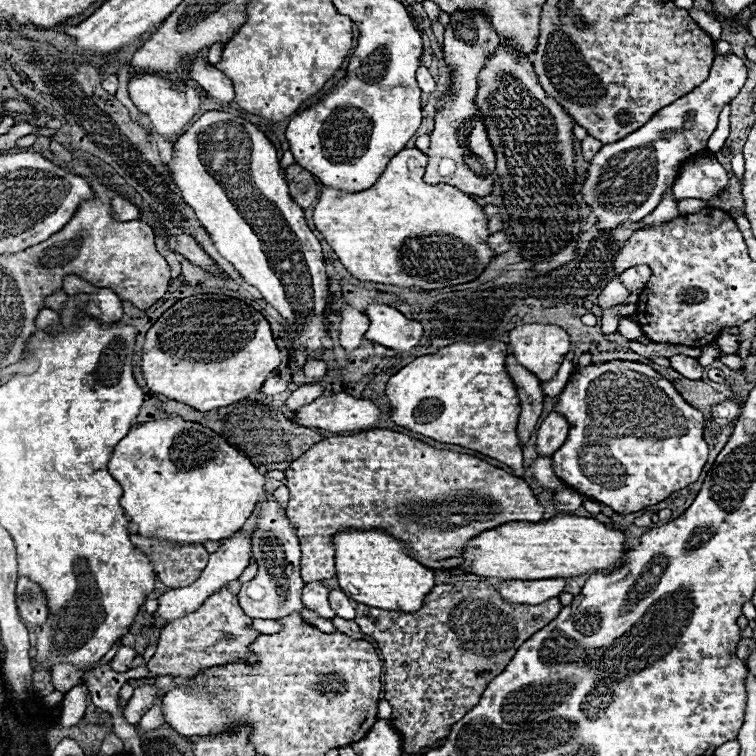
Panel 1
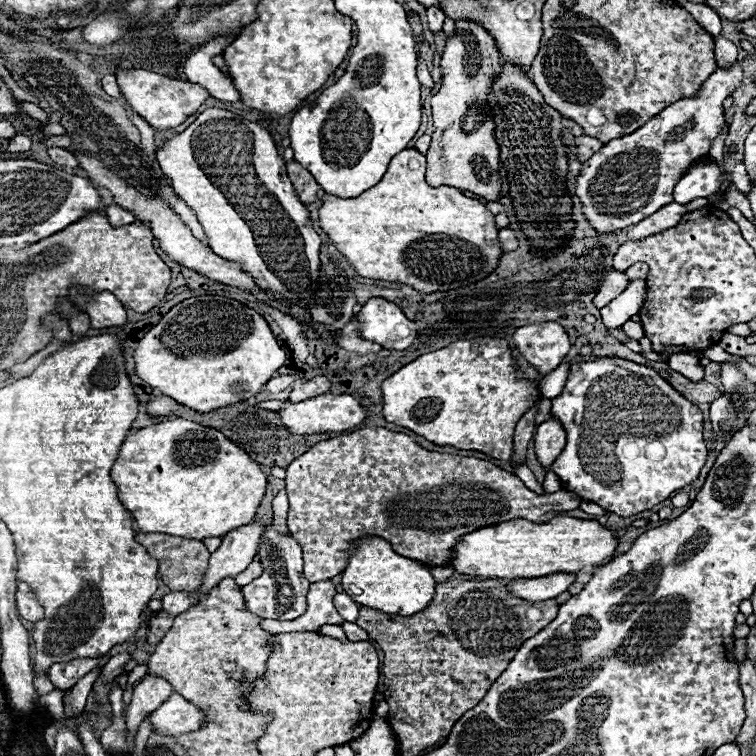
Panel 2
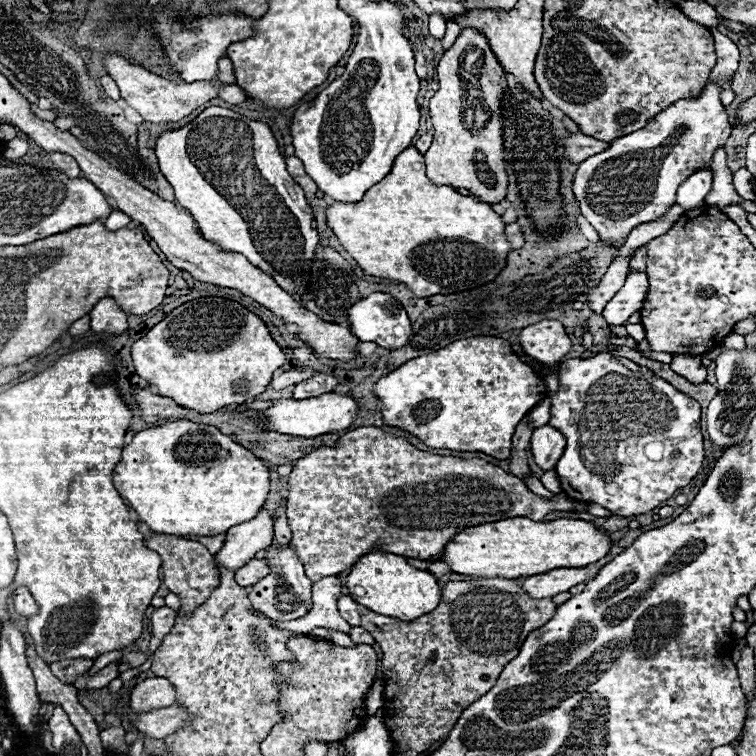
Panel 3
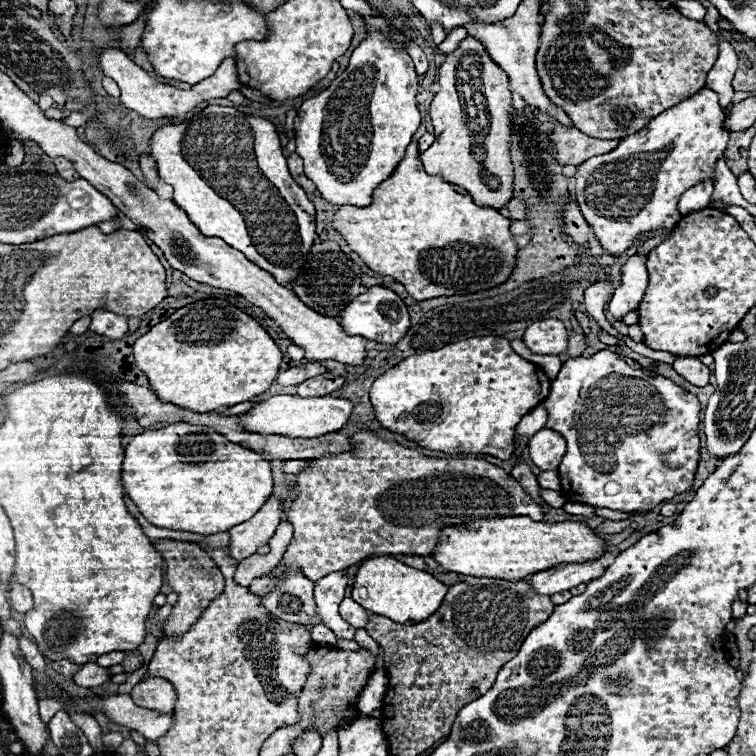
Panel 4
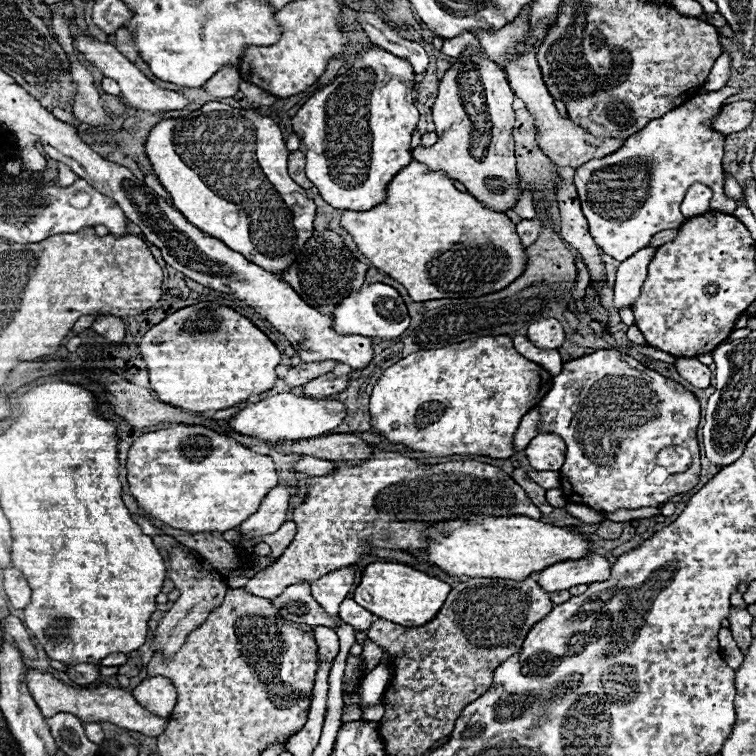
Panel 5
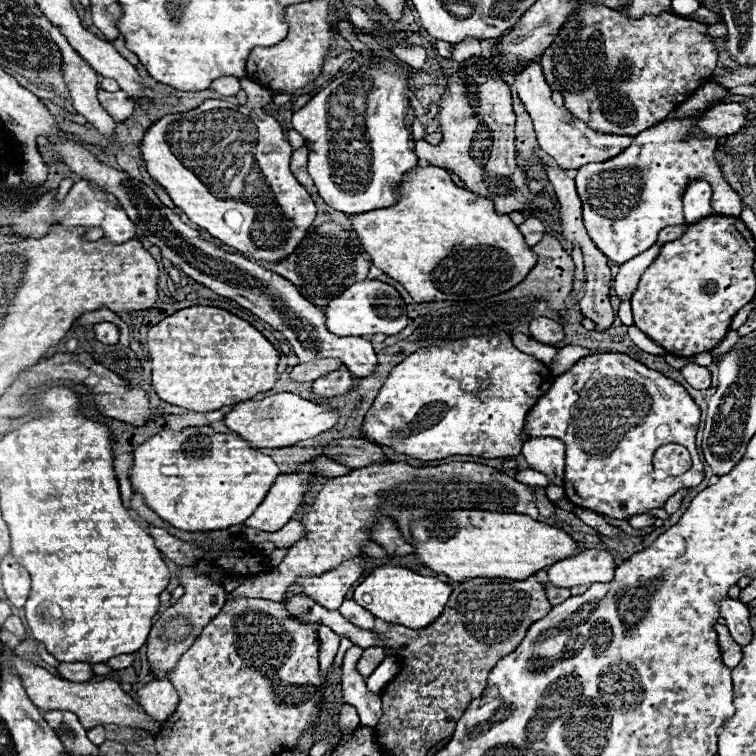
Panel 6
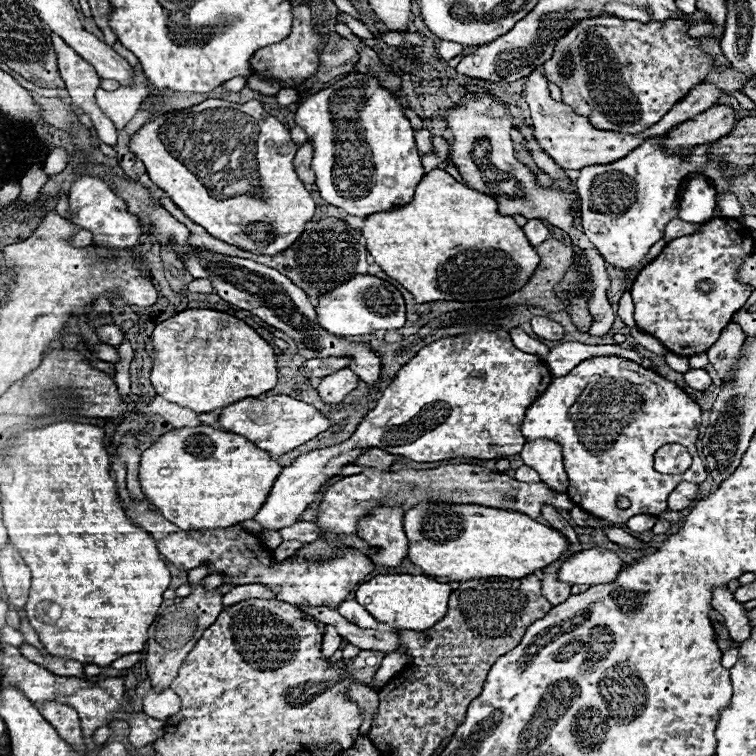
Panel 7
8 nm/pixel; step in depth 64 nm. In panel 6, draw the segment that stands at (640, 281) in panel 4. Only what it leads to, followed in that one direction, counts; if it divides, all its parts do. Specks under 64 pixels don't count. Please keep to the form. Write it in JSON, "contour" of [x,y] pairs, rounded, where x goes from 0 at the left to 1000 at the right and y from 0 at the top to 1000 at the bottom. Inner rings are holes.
{"contour":[[[865,323],[854,333],[844,336],[841,341],[836,341],[820,352],[820,360],[812,368],[812,384],[815,384],[815,392],[820,399],[836,394],[836,386],[841,386],[841,381],[844,381],[844,370],[849,368],[857,349],[870,339],[873,328],[876,328],[873,323]]]}

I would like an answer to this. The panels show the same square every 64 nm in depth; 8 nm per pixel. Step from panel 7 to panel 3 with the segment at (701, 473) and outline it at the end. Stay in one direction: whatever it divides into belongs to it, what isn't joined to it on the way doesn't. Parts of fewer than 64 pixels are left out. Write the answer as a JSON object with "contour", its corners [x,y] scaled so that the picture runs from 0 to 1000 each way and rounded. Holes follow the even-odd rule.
{"contour":[[[802,466],[775,476],[754,474],[738,484],[738,492],[741,513],[728,524],[728,558],[751,582],[749,595],[733,619],[749,656],[775,667],[794,667],[810,680],[831,685],[865,675],[873,664],[910,643],[926,624],[931,611],[931,587],[926,571],[926,534],[921,529],[894,516],[862,489]]]}

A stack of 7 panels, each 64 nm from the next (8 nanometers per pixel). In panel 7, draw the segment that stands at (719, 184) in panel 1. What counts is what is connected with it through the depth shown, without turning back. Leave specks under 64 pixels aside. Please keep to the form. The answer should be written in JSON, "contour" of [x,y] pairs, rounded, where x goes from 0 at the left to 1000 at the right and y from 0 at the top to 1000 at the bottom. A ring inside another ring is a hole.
{"contour":[[[913,233],[899,254],[899,288],[905,294],[934,294],[944,286],[947,275],[947,251],[944,243],[929,233]]]}

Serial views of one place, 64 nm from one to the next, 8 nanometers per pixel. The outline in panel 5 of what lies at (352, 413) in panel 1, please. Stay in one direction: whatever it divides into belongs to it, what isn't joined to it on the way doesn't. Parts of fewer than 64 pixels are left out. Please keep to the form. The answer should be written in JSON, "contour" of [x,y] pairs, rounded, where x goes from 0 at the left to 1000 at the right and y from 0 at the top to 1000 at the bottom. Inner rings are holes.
{"contour":[[[381,519],[349,526],[339,534],[325,534],[312,550],[304,553],[304,563],[312,571],[320,571],[323,577],[344,579],[344,582],[399,582],[399,579],[415,579],[439,571],[458,550],[458,534],[439,529],[439,526],[402,526],[389,524]]]}

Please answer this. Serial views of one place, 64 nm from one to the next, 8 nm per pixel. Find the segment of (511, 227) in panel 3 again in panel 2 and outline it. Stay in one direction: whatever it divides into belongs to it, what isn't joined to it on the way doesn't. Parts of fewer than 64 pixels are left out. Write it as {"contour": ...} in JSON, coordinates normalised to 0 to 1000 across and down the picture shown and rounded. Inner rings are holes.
{"contour":[[[667,302],[667,304],[659,307],[659,320],[661,320],[661,325],[664,325],[667,333],[677,333],[680,328],[685,328],[683,310],[680,310],[680,304],[675,304],[675,302]]]}

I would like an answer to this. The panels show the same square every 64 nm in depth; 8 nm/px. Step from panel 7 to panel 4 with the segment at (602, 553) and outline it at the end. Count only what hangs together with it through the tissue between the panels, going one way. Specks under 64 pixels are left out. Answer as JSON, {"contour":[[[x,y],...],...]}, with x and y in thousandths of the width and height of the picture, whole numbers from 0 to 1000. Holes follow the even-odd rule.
{"contour":[[[786,741],[780,746],[741,746],[733,751],[725,751],[722,757],[712,757],[701,762],[701,775],[706,778],[709,786],[730,788],[746,780],[754,780],[765,772],[775,772],[791,762],[796,762],[802,751]]]}

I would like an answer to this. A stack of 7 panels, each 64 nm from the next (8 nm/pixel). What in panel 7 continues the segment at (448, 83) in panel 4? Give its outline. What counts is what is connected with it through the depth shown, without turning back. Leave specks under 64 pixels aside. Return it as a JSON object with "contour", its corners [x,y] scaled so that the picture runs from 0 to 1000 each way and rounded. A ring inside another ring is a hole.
{"contour":[[[627,106],[627,111],[638,122],[624,124],[624,132],[611,132],[601,143],[593,143],[590,161],[593,172],[598,175],[595,188],[595,209],[606,228],[611,230],[614,241],[646,259],[651,259],[659,267],[661,283],[690,283],[693,288],[722,288],[730,299],[743,302],[754,310],[754,315],[765,315],[770,307],[759,302],[759,286],[757,286],[757,270],[765,265],[762,257],[749,257],[738,249],[714,249],[709,246],[706,230],[698,230],[698,222],[688,217],[680,209],[680,193],[677,193],[677,159],[672,153],[672,140],[646,116],[640,116],[640,106]],[[562,167],[550,173],[549,189],[550,196],[553,196],[553,201],[556,201],[558,206],[566,206],[566,204],[571,204],[571,201],[574,201],[574,196],[571,196],[570,190],[570,177]]]}

